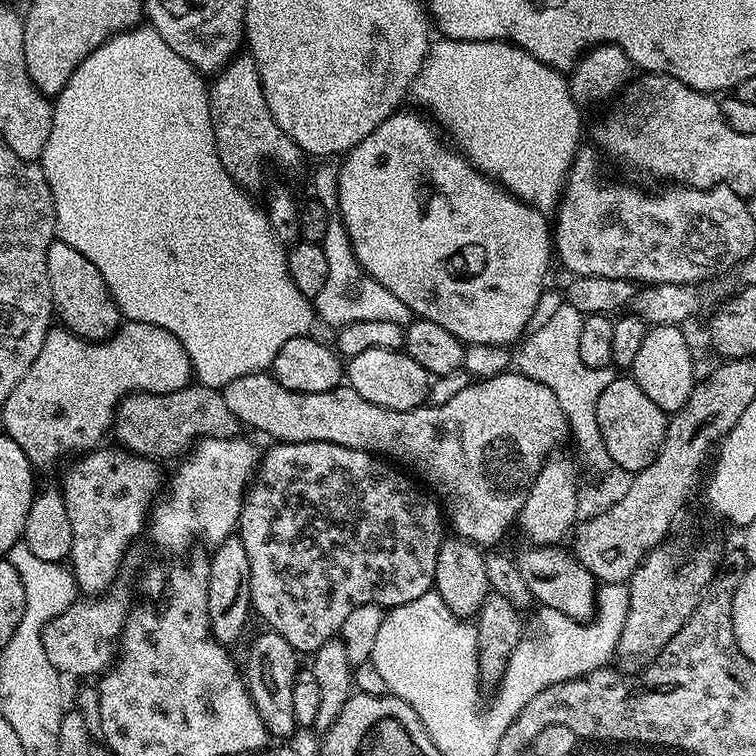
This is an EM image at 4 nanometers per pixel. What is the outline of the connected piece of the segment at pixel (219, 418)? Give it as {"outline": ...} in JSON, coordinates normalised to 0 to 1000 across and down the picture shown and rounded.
{"outline":[[[263,505],[250,507],[247,513],[220,521],[177,519],[165,524],[153,538],[151,557],[152,586],[157,591],[176,603],[193,603],[208,611],[218,611],[226,603],[237,604],[266,582],[306,582],[316,578],[317,570],[317,554],[304,542],[304,537],[299,537],[295,522]]]}

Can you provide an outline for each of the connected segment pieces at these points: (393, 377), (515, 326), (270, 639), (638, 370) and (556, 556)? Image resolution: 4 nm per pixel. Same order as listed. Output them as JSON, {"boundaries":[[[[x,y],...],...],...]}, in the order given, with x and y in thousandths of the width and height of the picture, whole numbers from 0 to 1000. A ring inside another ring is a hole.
{"boundaries":[[[[484,463],[464,472],[458,481],[458,503],[468,517],[484,526],[484,532],[495,532],[516,542],[536,545],[557,538],[566,529],[569,495],[534,463]]],[[[534,147],[520,148],[495,173],[484,177],[484,183],[474,188],[474,193],[468,193],[458,202],[454,208],[455,218],[451,216],[447,222],[444,231],[444,255],[450,274],[447,284],[466,321],[471,345],[481,353],[487,364],[493,365],[505,378],[511,378],[511,384],[516,384],[521,394],[530,397],[545,411],[546,419],[574,426],[585,431],[585,437],[595,437],[595,442],[604,444],[615,458],[623,455],[676,458],[677,454],[681,456],[705,427],[704,417],[708,415],[709,406],[714,402],[714,390],[720,386],[725,348],[733,344],[733,312],[728,306],[726,287],[724,291],[720,287],[724,284],[716,276],[694,270],[684,259],[661,247],[656,239],[634,228],[602,194],[590,189],[578,165],[565,152],[554,147],[550,147],[552,149]]],[[[349,833],[345,841],[333,847],[328,857],[328,874],[320,878],[320,893],[328,907],[328,917],[341,939],[341,950],[352,960],[356,975],[381,974],[393,967],[394,959],[389,950],[389,902],[394,880],[394,864],[390,857],[373,844],[373,839]]],[[[896,430],[858,433],[833,488],[836,501],[849,511],[849,516],[854,516],[854,526],[860,526],[860,532],[865,532],[865,537],[870,537],[880,548],[902,542],[915,513],[923,507],[923,496],[915,488],[915,460],[905,446],[905,437]]],[[[741,722],[696,724],[693,731],[683,741],[683,751],[688,755],[687,771],[701,780],[705,795],[710,800],[738,807],[738,812],[749,812],[749,817],[778,823],[791,808],[788,786],[791,769],[783,763],[755,729],[745,730]]]]}

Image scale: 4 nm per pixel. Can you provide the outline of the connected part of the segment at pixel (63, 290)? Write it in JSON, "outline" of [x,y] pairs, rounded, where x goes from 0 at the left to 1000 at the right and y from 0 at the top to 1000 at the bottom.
{"outline":[[[78,315],[69,319],[61,336],[61,357],[66,357],[66,384],[69,405],[78,427],[110,450],[140,450],[153,443],[153,435],[161,427],[159,406],[151,399],[130,352],[119,347],[98,325]]]}

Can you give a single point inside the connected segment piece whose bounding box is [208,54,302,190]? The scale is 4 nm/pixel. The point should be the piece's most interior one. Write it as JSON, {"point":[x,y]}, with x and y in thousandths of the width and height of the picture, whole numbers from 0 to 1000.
{"point":[324,173]}

